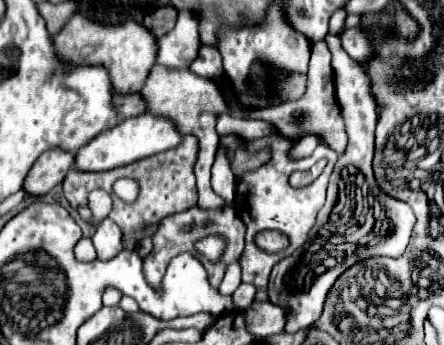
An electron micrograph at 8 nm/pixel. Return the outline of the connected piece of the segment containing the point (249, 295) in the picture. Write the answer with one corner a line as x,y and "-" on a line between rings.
240,284
236,288
236,292
232,294
232,300
234,300
234,308
236,310
246,310
250,308
250,304
254,302
254,294
256,294
256,288
252,284

